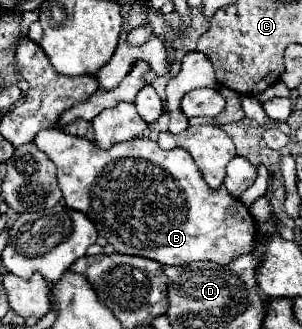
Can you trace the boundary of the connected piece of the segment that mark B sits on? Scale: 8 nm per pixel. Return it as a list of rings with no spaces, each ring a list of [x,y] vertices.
[[[43,129],[37,133],[35,137],[35,145],[39,151],[43,151],[55,165],[57,165],[57,179],[59,179],[59,189],[63,191],[63,197],[65,197],[65,203],[71,207],[71,209],[77,209],[81,213],[85,213],[97,227],[99,235],[107,239],[107,243],[111,243],[115,247],[117,253],[127,253],[127,255],[139,255],[139,257],[149,257],[149,259],[155,259],[163,265],[191,265],[191,263],[197,263],[197,261],[215,261],[219,265],[229,265],[233,259],[237,259],[239,255],[247,255],[253,251],[253,245],[255,245],[255,219],[251,217],[249,209],[237,201],[235,197],[231,197],[227,193],[227,189],[217,189],[215,193],[211,193],[211,189],[207,189],[207,183],[203,181],[203,175],[199,173],[193,157],[183,149],[161,149],[155,141],[147,139],[147,137],[135,137],[135,139],[129,139],[129,141],[123,141],[119,145],[113,145],[111,149],[107,151],[99,151],[97,145],[93,141],[87,141],[87,139],[81,139],[81,137],[71,137],[67,135],[63,129]]]

